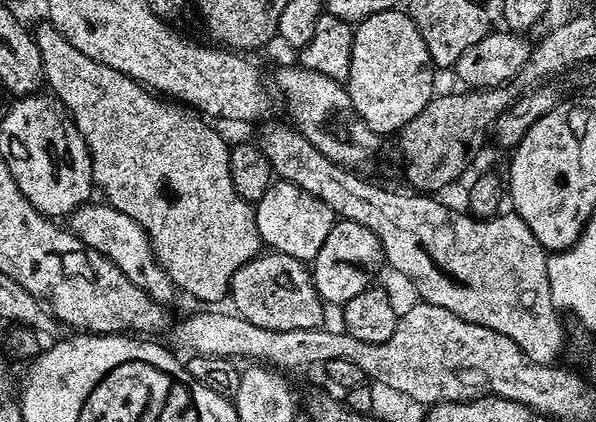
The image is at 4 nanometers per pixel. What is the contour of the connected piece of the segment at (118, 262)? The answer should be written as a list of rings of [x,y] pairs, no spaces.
[[[84,203],[70,214],[71,232],[77,235],[77,239],[84,241],[90,249],[109,258],[134,285],[141,287],[141,291],[148,293],[154,301],[170,306],[171,300],[177,296],[176,287],[171,282],[171,276],[159,266],[159,260],[155,258],[155,252],[143,228],[133,219],[129,219],[129,215],[117,211],[112,205],[91,204]]]

